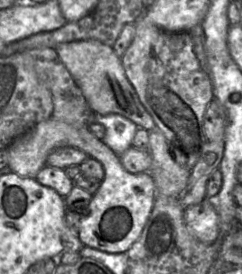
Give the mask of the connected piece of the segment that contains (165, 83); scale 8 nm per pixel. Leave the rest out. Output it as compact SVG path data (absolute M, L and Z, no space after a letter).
M140 17L135 22L134 38L120 59L127 79L164 135L174 159L191 171L208 142L203 118L214 96L212 82L199 64L190 33L167 32Z

